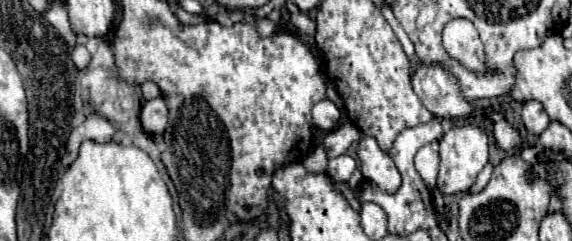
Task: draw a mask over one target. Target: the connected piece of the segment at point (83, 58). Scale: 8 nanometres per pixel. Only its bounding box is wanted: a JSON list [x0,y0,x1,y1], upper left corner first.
[72,46,90,70]

